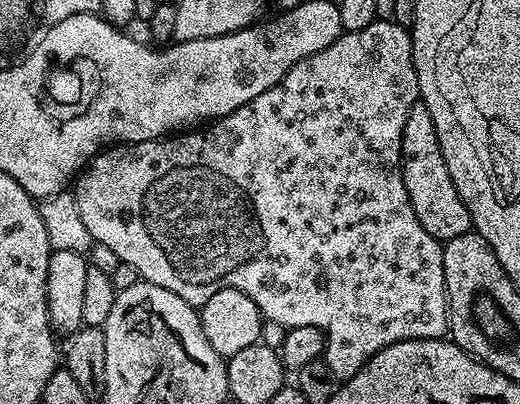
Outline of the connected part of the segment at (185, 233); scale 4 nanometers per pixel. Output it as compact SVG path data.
M394 20L371 22L366 28L341 34L338 40L334 40L334 44L330 44L330 48L322 48L322 52L314 52L314 56L306 56L301 62L294 64L294 68L290 68L290 72L286 72L286 76L282 76L282 80L278 80L278 84L274 84L274 88L266 88L266 92L262 92L262 96L254 96L254 100L242 104L242 108L230 112L224 118L216 119L215 122L205 125L203 128L196 128L191 132L180 132L175 136L154 138L150 142L113 144L101 150L75 179L74 197L78 204L78 213L82 215L82 224L86 224L86 232L90 232L93 242L106 244L106 248L111 248L120 262L132 265L139 272L143 281L158 284L158 288L166 288L166 292L174 292L174 296L182 296L182 300L186 300L191 306L199 308L204 305L206 300L210 300L210 296L214 296L214 292L218 292L222 288L234 288L238 292L246 292L246 296L250 296L250 300L254 300L254 304L258 304L261 314L267 320L278 320L278 324L282 324L285 328L313 326L323 330L325 340L323 361L328 363L330 372L337 380L347 380L356 375L382 348L386 348L390 344L419 338L444 338L450 330L448 293L444 287L444 247L437 238L430 236L430 232L426 232L426 228L422 228L422 224L418 224L418 216L414 216L414 204L410 204L410 196L406 192L404 183L404 167L400 153L402 136L406 128L406 120L410 116L410 108L414 108L414 104L419 98L418 76L412 59L411 33Z

